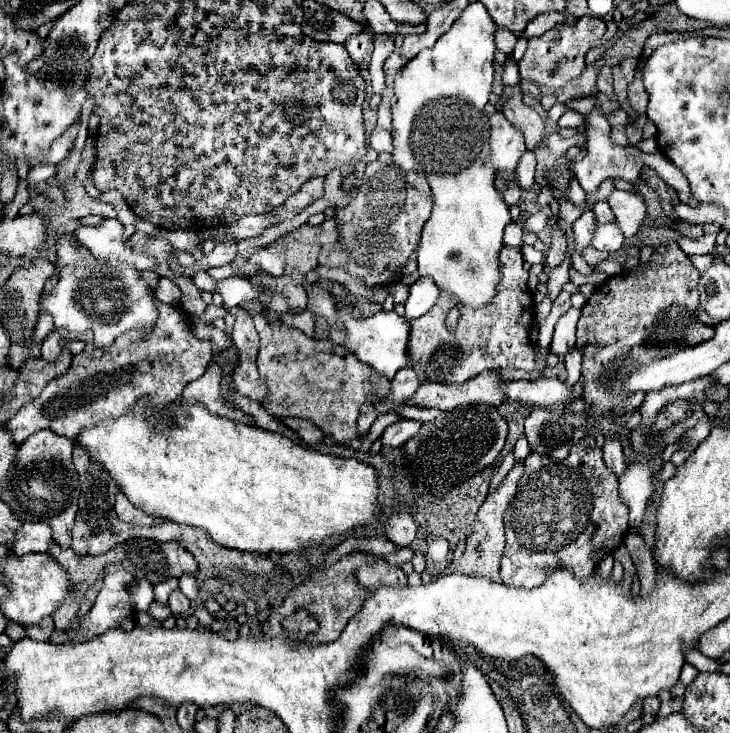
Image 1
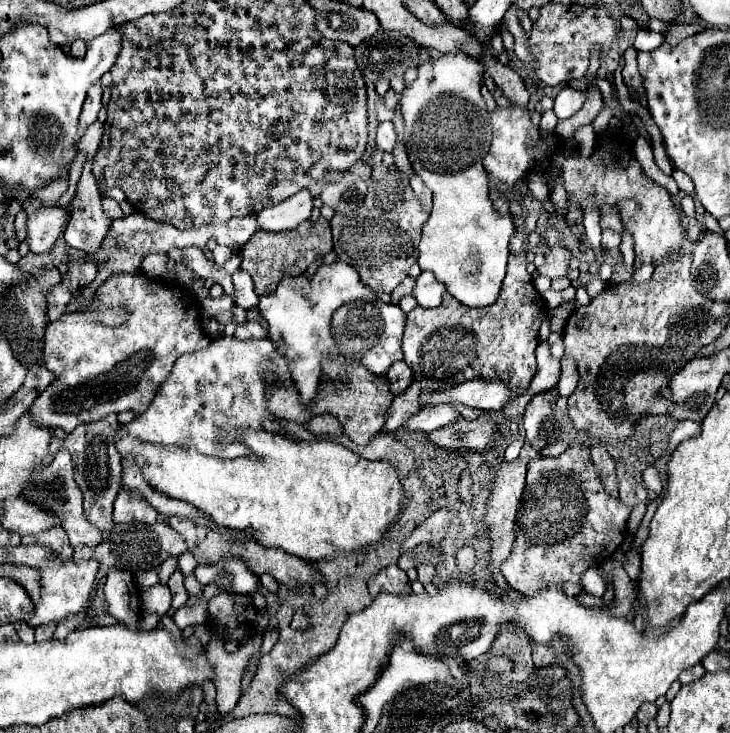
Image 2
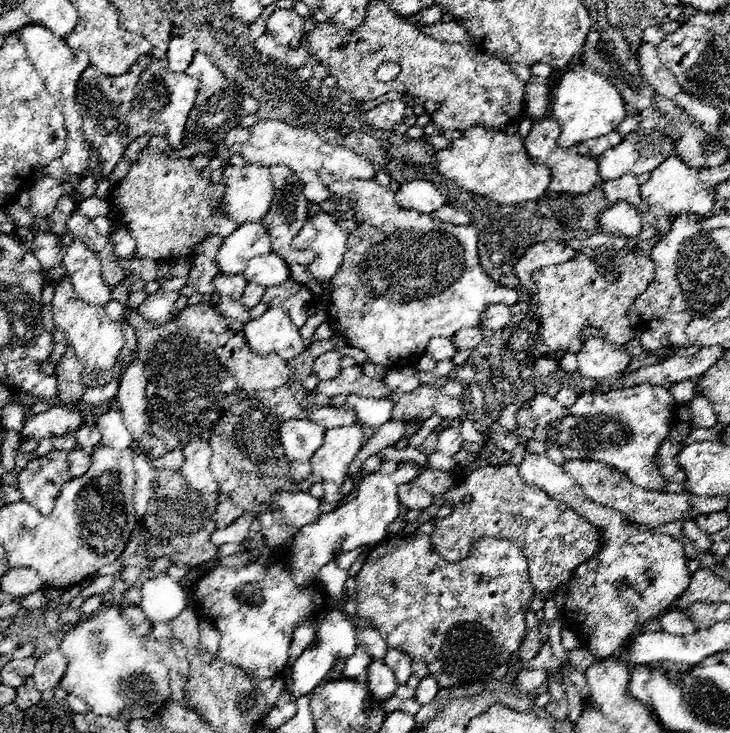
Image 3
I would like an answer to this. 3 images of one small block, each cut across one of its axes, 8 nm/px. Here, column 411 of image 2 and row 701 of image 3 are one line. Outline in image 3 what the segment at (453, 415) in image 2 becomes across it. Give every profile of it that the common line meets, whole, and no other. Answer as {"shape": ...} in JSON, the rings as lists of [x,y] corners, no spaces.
{"shape":[[[426,676],[426,678],[422,678],[420,680],[420,684],[418,684],[418,690],[416,690],[416,700],[420,702],[420,704],[428,704],[428,702],[432,702],[434,700],[434,696],[438,694],[438,682],[436,682],[436,678],[432,678],[432,676]]]}

